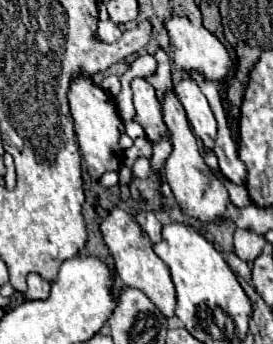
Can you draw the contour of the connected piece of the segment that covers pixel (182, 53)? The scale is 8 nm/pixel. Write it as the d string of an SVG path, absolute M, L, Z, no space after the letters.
M172 16L166 22L166 30L170 34L172 60L174 60L176 70L186 72L186 74L192 70L198 70L210 82L226 82L226 78L230 74L234 74L234 62L232 62L232 56L228 54L226 46L212 32L208 32L204 26L194 26L186 16L184 18Z

